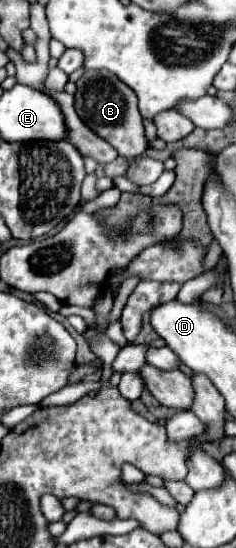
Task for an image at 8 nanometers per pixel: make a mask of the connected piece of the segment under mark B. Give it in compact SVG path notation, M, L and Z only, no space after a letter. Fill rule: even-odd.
M85 70L85 74L77 80L75 110L77 110L79 118L95 134L99 134L103 140L107 140L119 152L119 156L133 160L147 150L147 140L145 140L145 132L143 132L143 118L137 110L137 96L113 72Z

